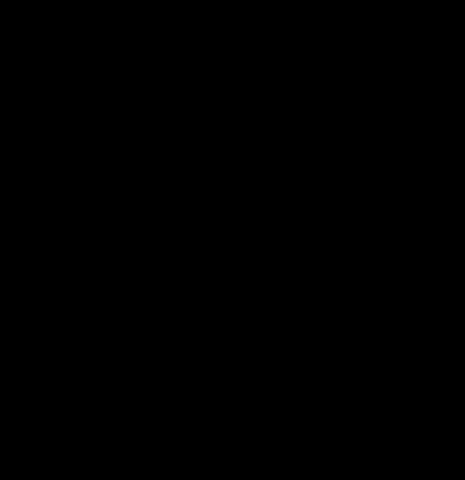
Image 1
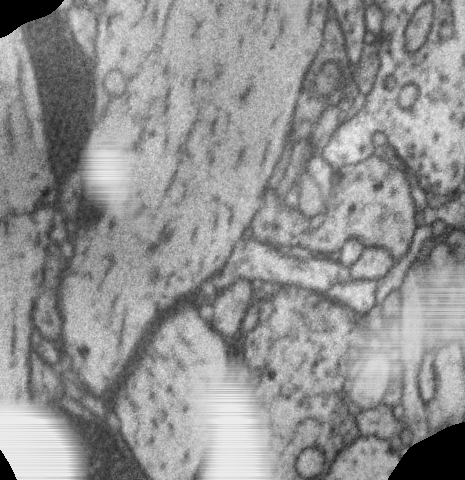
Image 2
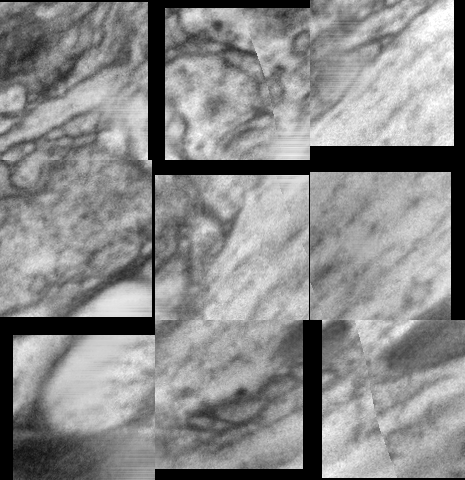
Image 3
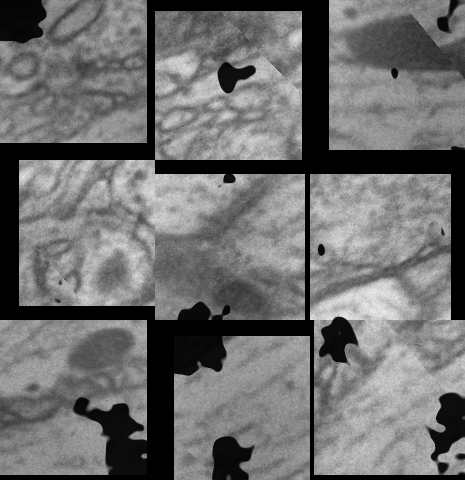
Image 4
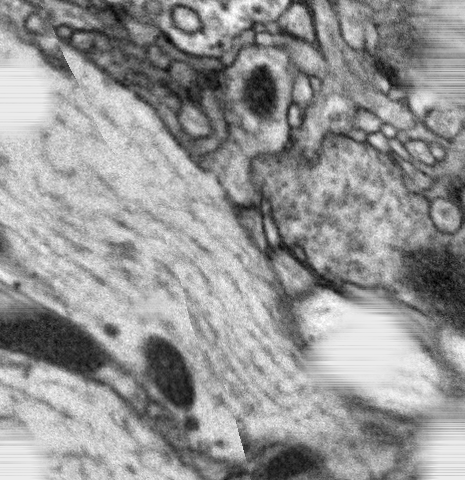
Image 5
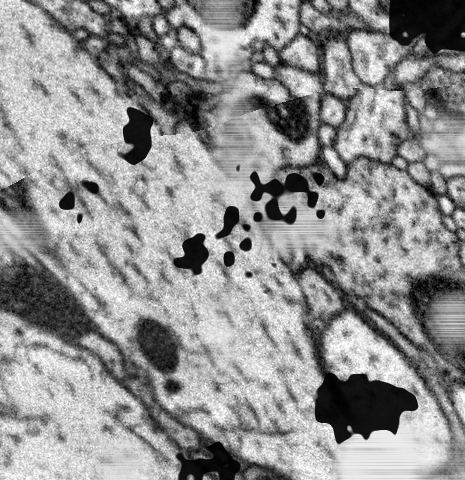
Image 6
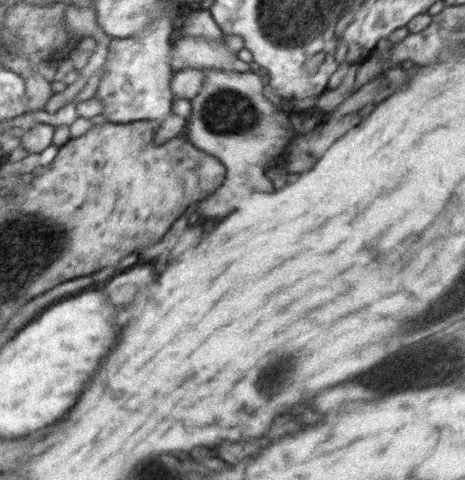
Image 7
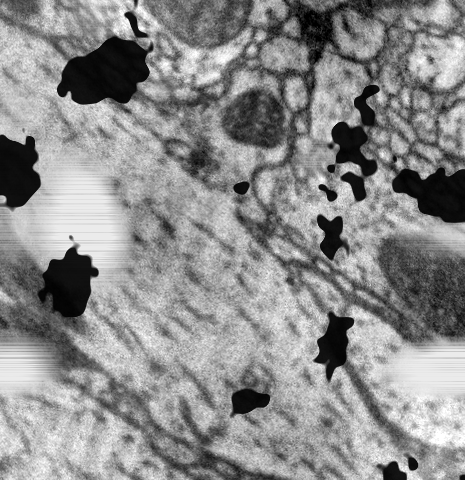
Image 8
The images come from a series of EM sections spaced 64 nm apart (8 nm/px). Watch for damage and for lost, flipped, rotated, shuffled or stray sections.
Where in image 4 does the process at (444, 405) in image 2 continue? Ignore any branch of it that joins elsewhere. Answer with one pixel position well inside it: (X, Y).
(183, 67)

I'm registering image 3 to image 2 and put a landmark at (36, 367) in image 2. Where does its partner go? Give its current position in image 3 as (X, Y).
(191, 437)

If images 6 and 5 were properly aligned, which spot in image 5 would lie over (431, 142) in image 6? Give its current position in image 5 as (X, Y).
(387, 111)

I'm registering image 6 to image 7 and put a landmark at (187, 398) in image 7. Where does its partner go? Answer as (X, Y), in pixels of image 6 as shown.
(242, 402)

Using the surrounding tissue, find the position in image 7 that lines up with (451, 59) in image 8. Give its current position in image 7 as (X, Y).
(22, 26)

